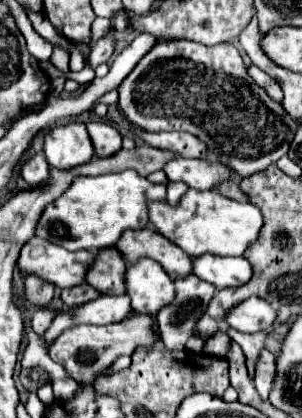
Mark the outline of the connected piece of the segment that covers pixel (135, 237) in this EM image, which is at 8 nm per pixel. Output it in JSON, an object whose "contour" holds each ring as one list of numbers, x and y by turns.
{"contour":[[152,226,144,230,126,230,116,248,124,254,126,262,134,264,140,258,152,258,162,264,170,278,186,278,192,274,192,256,180,250,174,242,158,234]]}

